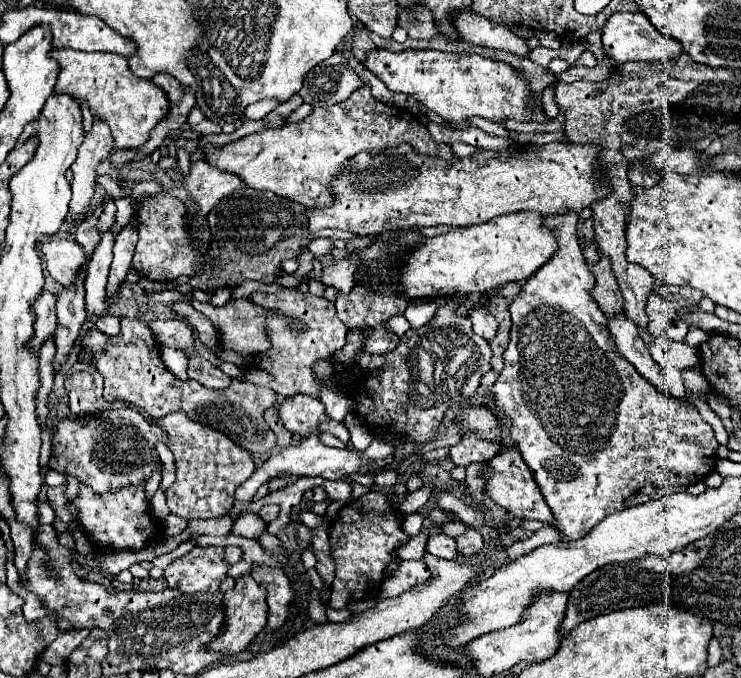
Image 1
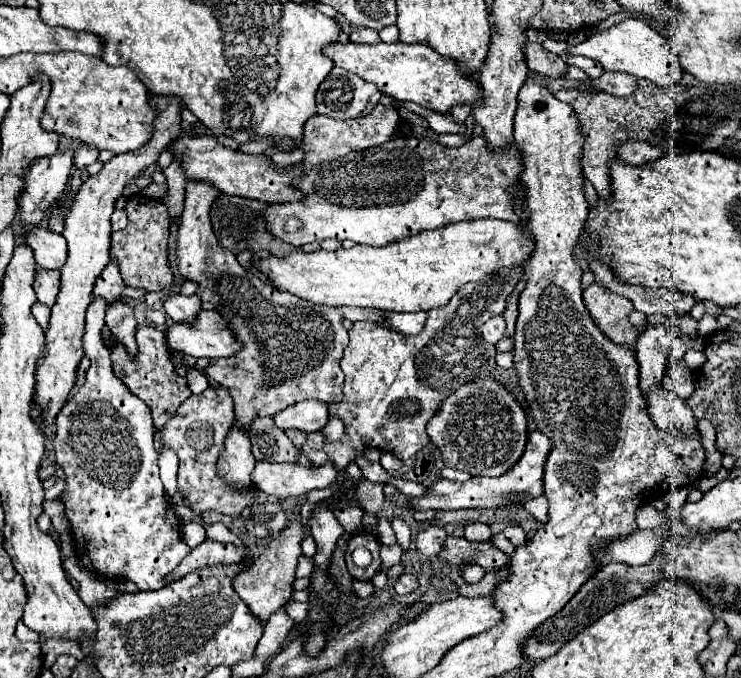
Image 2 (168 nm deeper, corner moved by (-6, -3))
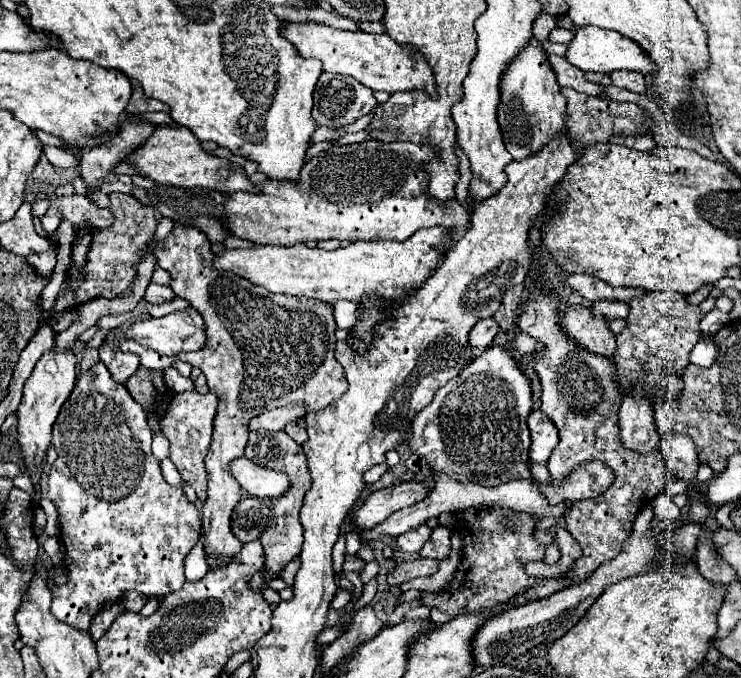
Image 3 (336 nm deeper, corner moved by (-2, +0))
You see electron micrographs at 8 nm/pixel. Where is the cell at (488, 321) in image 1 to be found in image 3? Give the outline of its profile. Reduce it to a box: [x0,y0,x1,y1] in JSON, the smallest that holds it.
[470,317,498,349]

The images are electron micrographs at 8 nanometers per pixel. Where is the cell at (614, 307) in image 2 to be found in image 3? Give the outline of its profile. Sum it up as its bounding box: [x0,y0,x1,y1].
[564,303,616,357]

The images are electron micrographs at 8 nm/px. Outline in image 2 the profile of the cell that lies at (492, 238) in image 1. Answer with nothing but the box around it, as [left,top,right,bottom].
[252,220,534,312]

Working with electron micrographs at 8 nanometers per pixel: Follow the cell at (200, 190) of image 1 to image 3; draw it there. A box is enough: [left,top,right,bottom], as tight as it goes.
[120,227,348,567]

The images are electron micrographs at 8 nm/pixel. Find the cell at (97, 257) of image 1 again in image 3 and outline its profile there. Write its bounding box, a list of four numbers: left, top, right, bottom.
[48,361,200,629]

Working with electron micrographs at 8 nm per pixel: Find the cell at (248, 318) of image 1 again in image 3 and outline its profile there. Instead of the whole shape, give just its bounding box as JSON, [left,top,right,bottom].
[126,307,208,355]

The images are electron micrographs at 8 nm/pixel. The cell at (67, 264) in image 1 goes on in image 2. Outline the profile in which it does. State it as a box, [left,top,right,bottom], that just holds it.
[24,226,66,270]

